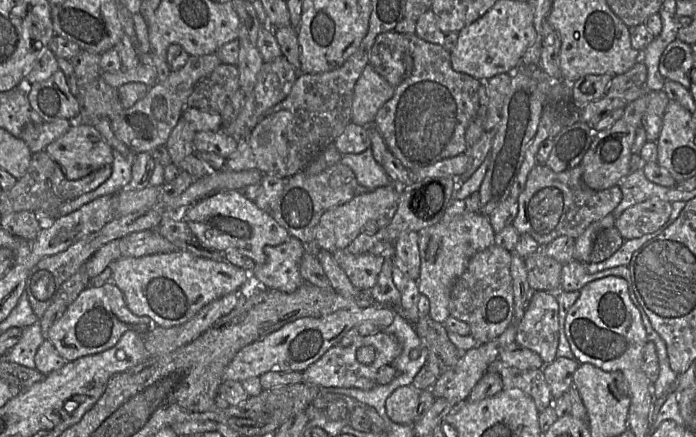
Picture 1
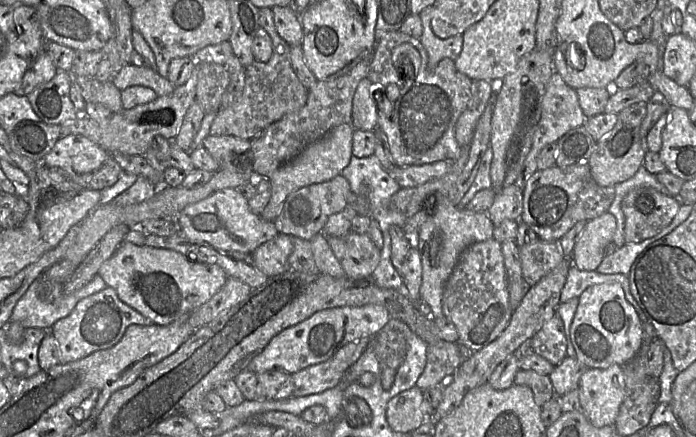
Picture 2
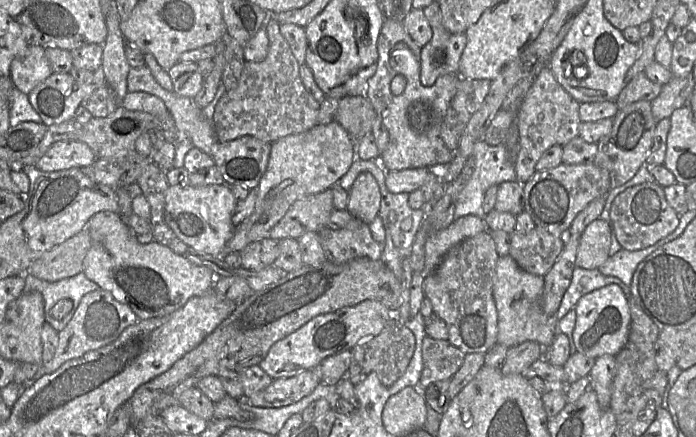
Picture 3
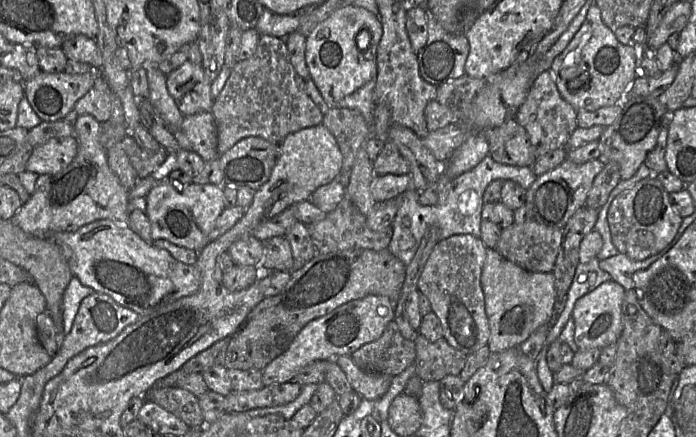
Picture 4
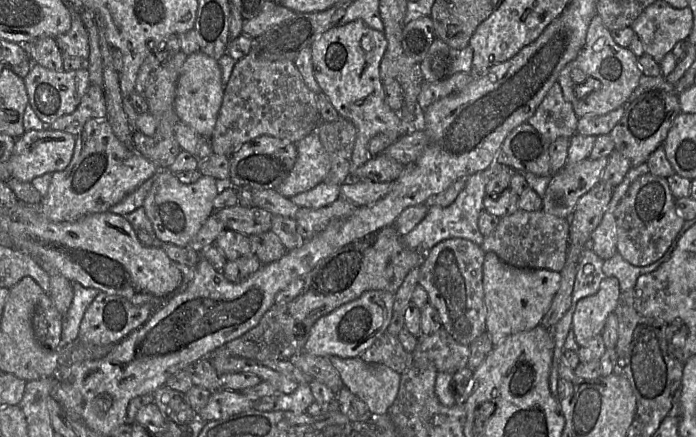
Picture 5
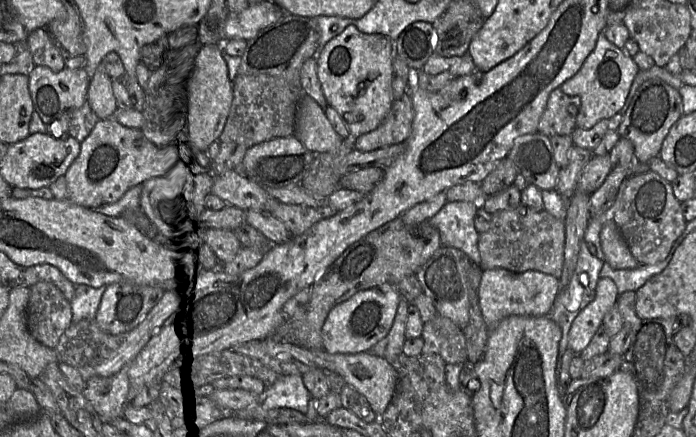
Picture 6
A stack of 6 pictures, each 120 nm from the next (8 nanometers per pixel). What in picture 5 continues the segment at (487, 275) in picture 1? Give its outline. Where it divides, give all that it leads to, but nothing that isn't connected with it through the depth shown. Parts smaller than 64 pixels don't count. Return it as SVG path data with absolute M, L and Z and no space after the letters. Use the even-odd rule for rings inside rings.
M463 238L446 239L433 246L424 256L420 266L419 285L427 292L429 303L437 310L443 328L458 343L469 346L486 332L486 309L482 285L485 253L481 246Z

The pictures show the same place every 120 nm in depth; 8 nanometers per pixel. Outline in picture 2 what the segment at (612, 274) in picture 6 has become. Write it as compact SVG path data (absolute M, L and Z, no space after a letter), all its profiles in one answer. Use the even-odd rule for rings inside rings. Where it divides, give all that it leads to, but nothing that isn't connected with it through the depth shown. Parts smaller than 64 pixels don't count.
M649 238L640 243L625 243L615 251L607 253L596 271L601 274L623 274L628 276L635 259L657 240Z

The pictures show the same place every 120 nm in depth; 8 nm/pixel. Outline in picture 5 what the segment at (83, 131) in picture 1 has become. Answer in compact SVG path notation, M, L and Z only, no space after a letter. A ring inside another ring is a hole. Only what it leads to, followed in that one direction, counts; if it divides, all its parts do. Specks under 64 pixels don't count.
M46 127L42 130L30 130L19 137L14 145L12 156L3 165L11 178L30 182L41 175L63 171L69 165L75 148L76 136Z

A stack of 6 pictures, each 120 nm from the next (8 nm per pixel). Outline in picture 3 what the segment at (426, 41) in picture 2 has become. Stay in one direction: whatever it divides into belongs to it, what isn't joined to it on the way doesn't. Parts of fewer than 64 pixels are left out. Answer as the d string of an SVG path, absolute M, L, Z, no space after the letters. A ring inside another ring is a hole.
M434 1L425 7L424 14L432 29L432 38L421 47L420 81L430 87L442 75L458 74L466 36L452 34L443 27L439 3Z

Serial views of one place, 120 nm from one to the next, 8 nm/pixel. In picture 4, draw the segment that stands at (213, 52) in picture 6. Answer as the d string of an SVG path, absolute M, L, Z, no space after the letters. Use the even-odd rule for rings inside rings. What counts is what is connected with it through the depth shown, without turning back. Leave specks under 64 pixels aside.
M187 60L169 73L166 80L168 91L184 116L211 111L214 104L212 82L202 65Z

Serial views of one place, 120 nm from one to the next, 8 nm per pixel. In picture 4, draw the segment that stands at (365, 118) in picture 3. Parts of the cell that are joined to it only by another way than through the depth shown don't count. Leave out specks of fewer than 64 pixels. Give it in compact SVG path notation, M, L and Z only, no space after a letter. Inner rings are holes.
M330 108L322 124L334 136L343 155L341 173L351 172L356 154L370 134L368 123L358 110Z

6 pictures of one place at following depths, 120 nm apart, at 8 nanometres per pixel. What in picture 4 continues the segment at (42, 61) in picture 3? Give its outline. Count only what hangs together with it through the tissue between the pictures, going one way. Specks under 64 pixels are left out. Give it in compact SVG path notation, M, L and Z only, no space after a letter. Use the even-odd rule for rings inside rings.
M8 43L1 57L1 65L17 70L22 76L22 82L28 81L41 71L37 57L37 46Z

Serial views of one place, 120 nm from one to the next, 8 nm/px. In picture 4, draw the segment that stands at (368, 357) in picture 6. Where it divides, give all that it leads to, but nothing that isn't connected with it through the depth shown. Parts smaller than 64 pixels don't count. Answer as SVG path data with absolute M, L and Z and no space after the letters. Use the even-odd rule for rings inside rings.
M341 355L333 360L345 373L353 391L362 398L371 401L378 400L388 391L391 376L360 369L351 355Z

